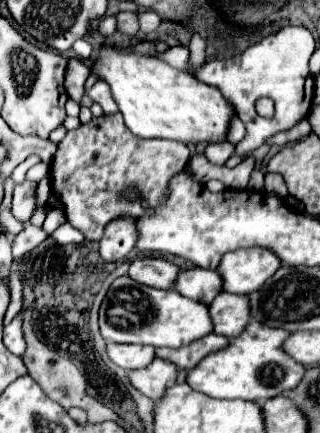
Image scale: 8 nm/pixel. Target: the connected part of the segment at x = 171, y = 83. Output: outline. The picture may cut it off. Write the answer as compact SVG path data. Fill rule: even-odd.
M103 46L91 72L111 86L113 98L125 118L131 132L141 138L165 138L175 142L225 142L233 120L233 108L229 100L217 92L217 88L199 82L191 74L179 72L169 64L133 52L121 52L111 46Z

